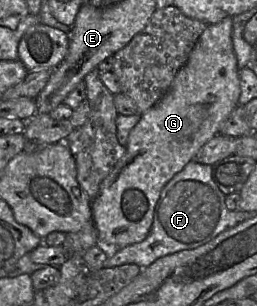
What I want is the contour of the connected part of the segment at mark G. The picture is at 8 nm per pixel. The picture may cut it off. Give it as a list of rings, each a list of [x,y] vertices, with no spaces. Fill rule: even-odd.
[[[230,16],[216,24],[207,25],[169,90],[152,108],[141,114],[138,123],[130,131],[126,153],[101,182],[98,195],[91,201],[97,242],[118,249],[144,240],[151,229],[154,208],[162,188],[189,161],[194,160],[203,145],[219,134],[223,123],[239,105],[239,68],[232,32],[233,17]]]

